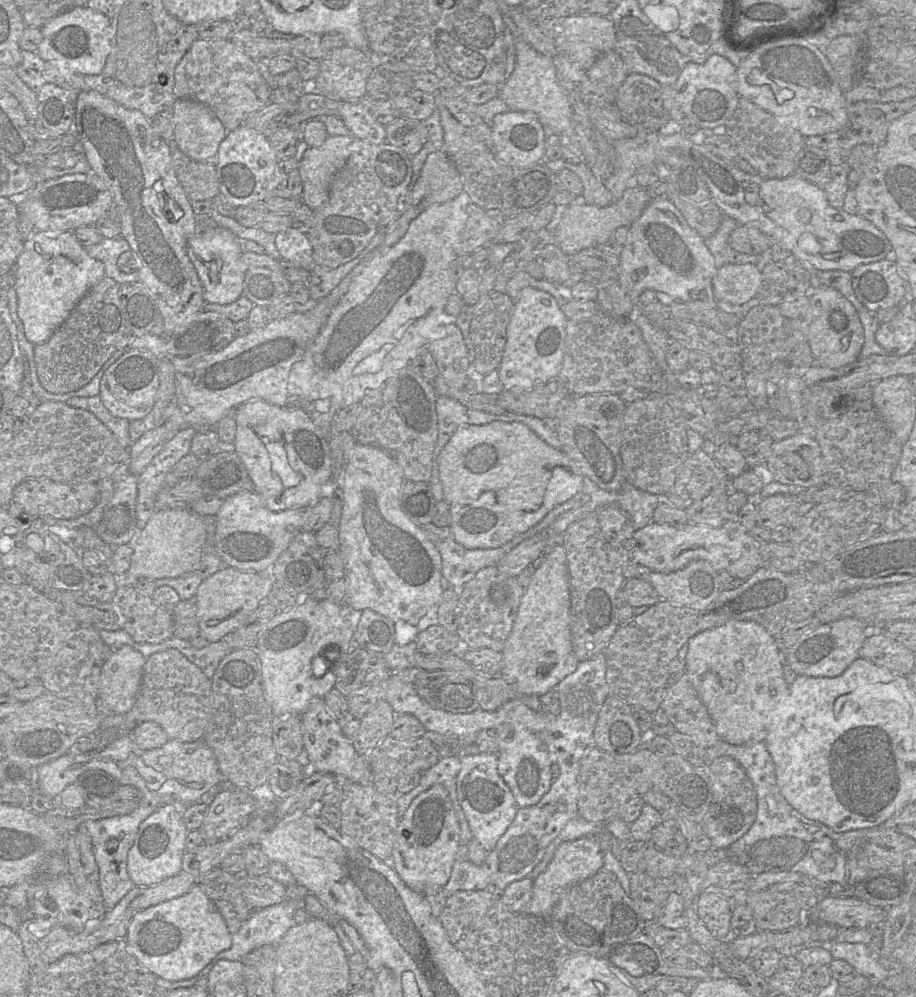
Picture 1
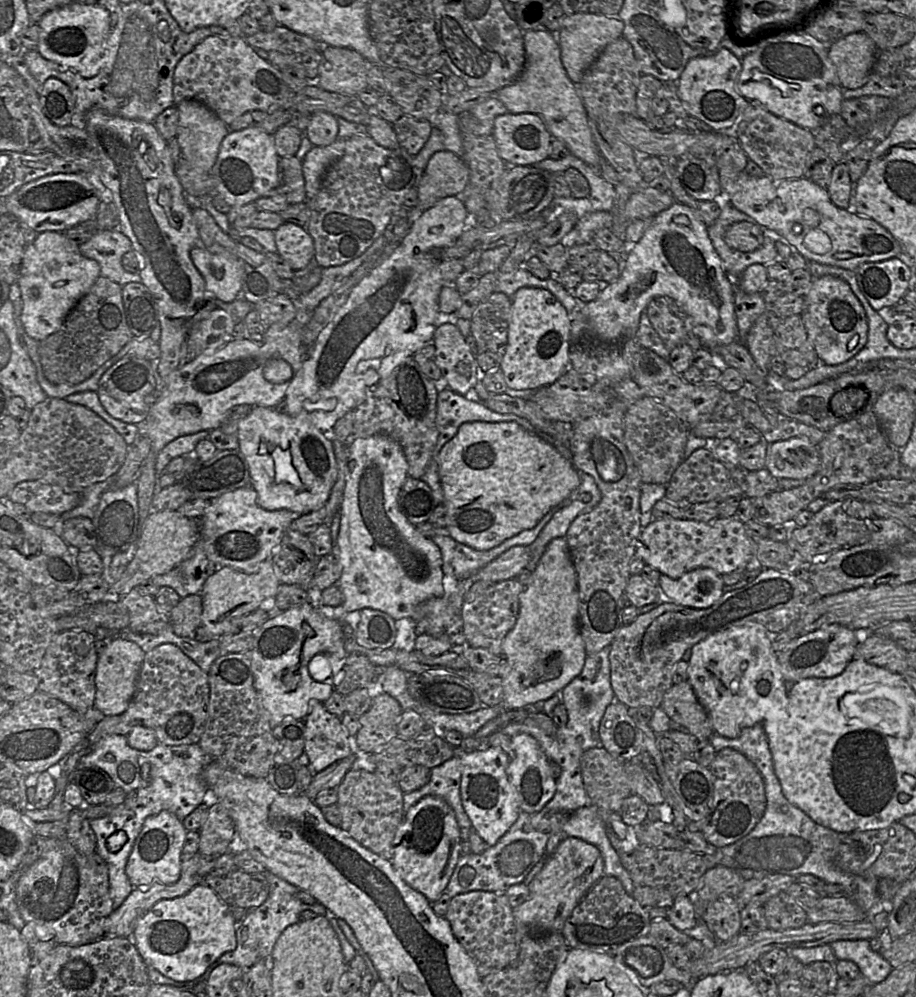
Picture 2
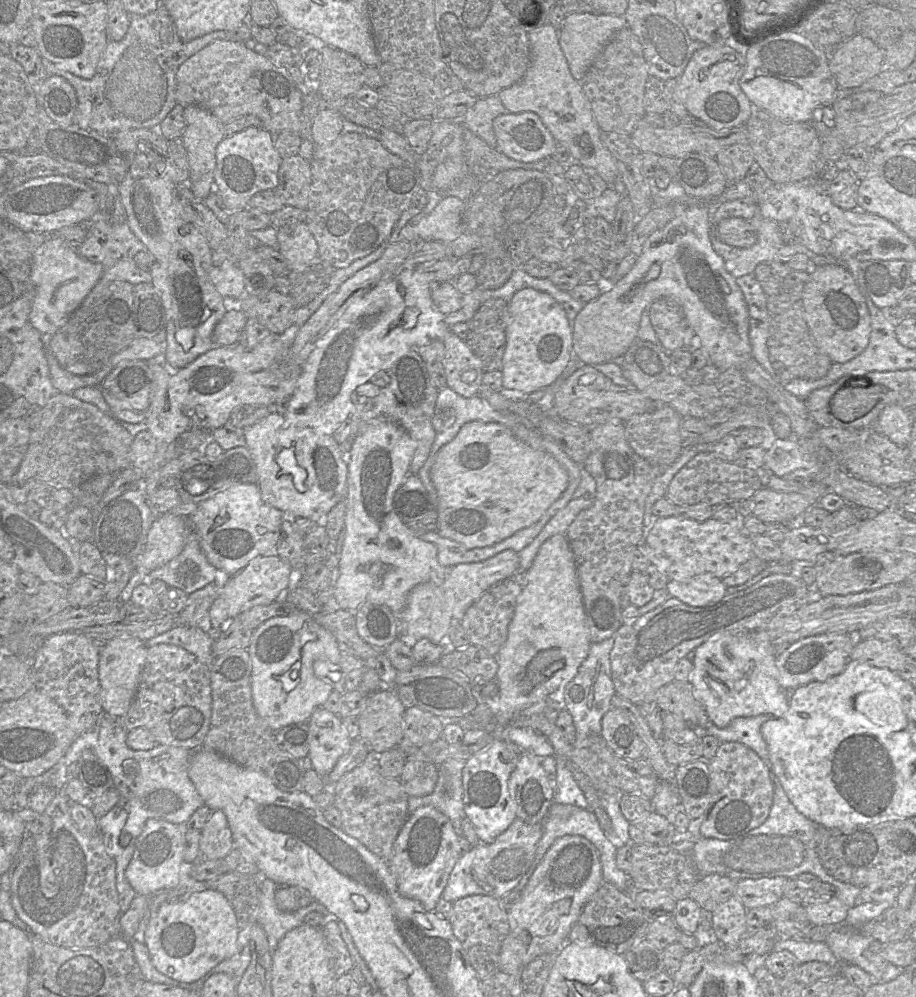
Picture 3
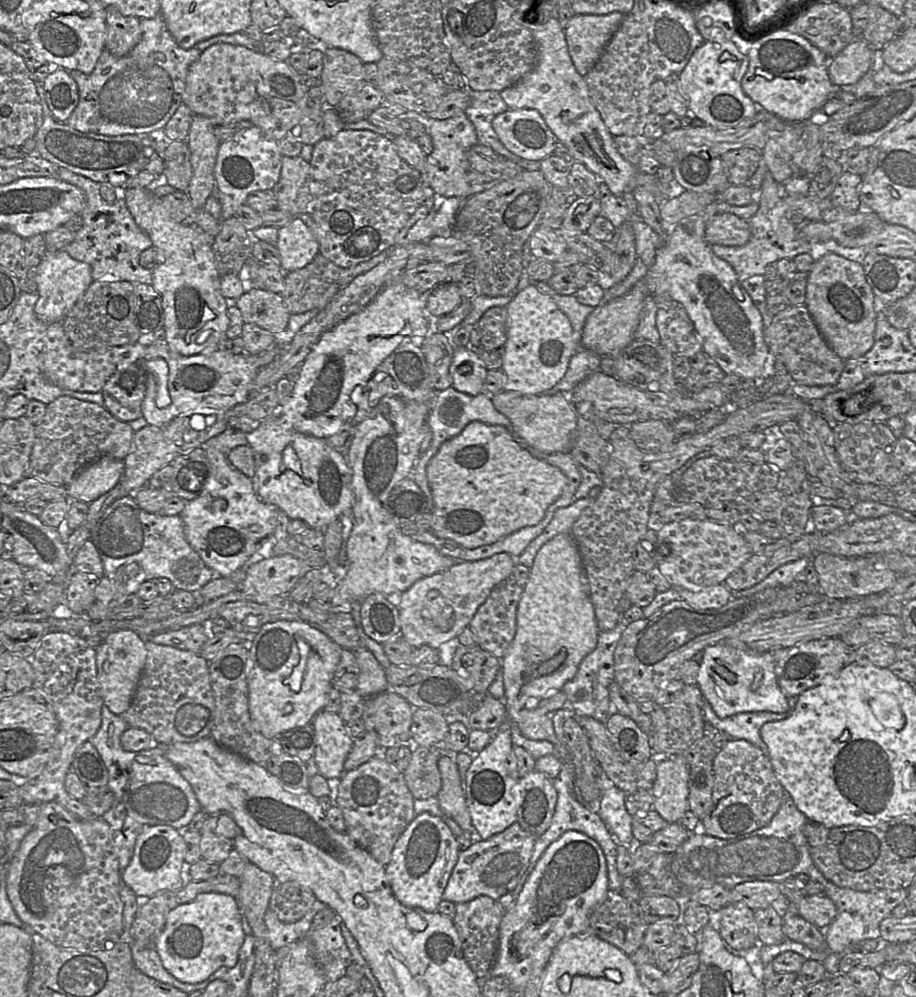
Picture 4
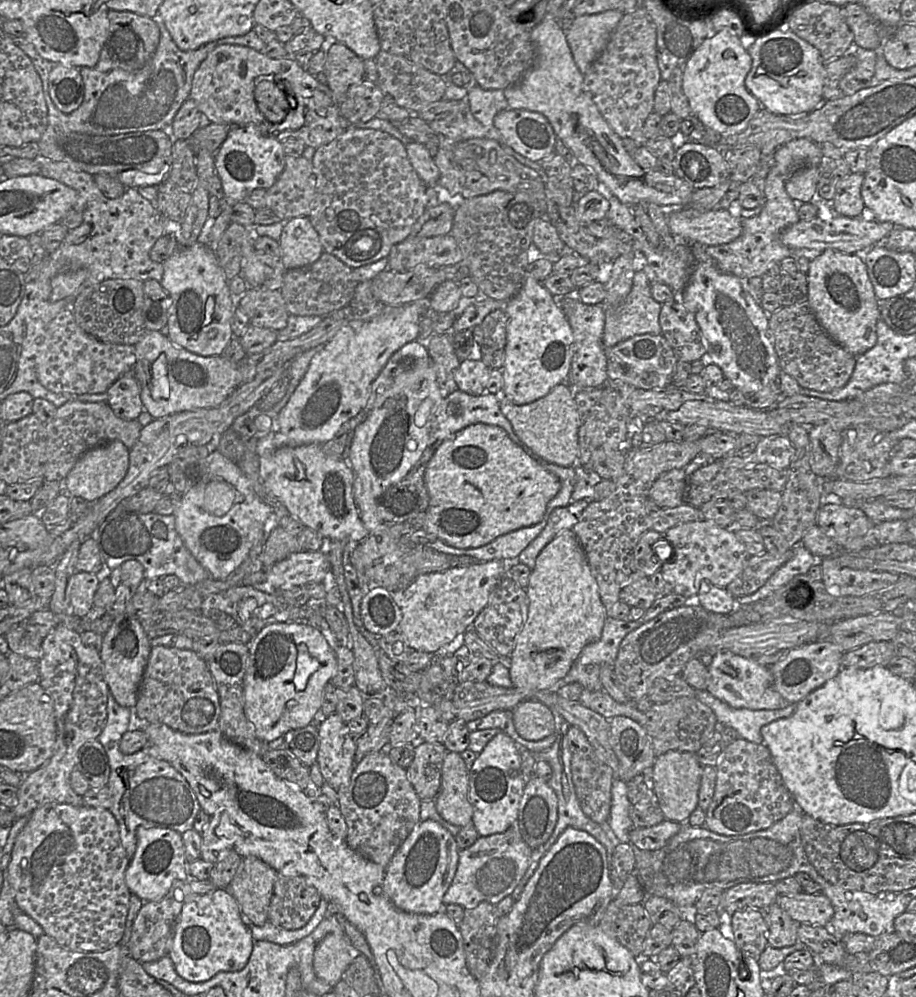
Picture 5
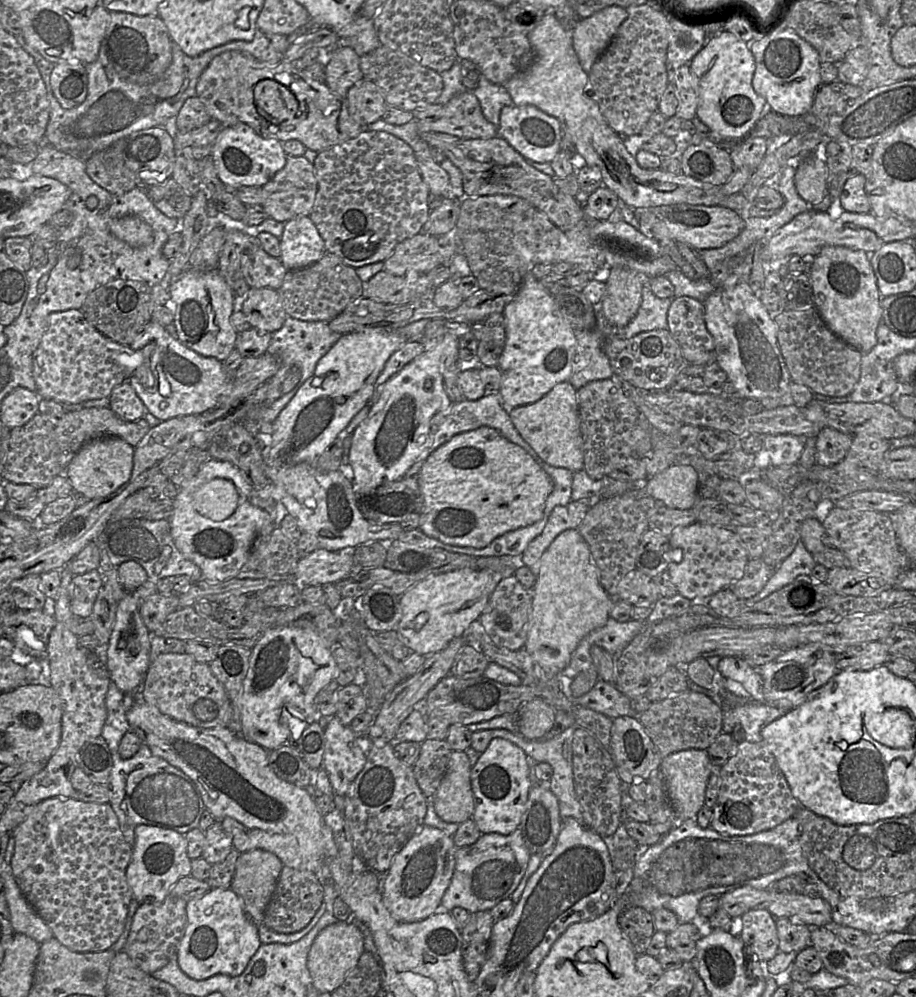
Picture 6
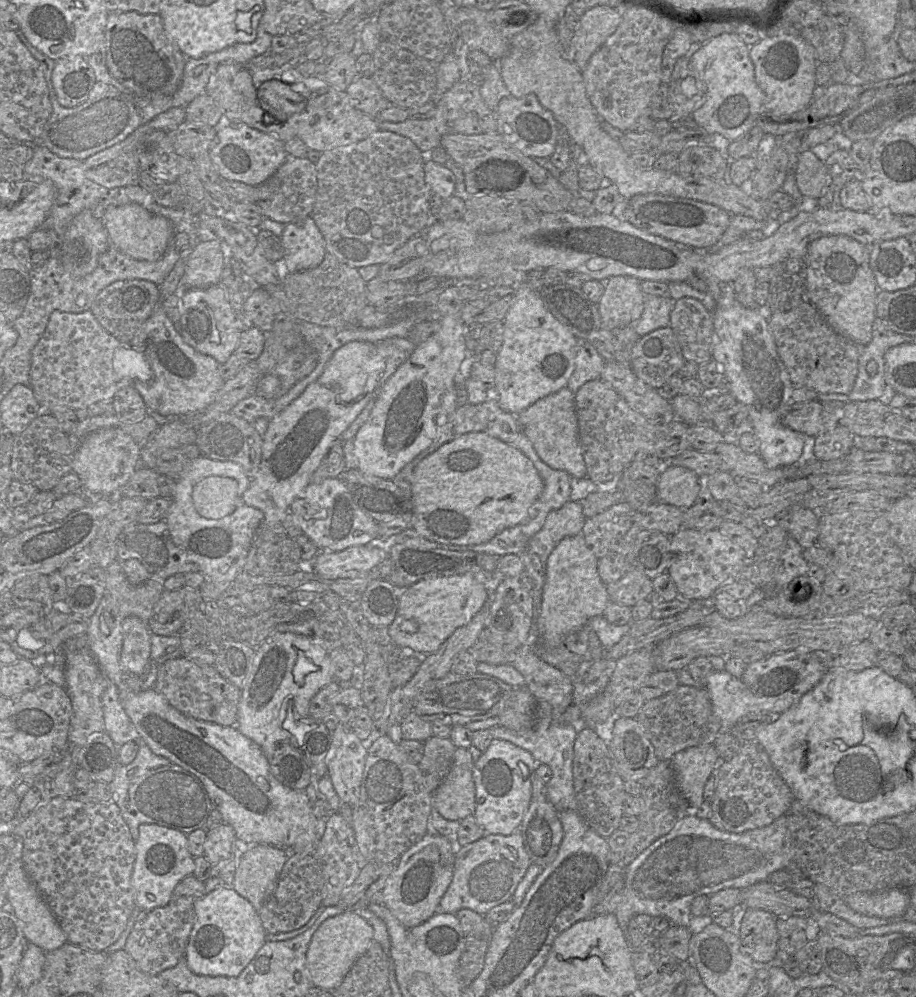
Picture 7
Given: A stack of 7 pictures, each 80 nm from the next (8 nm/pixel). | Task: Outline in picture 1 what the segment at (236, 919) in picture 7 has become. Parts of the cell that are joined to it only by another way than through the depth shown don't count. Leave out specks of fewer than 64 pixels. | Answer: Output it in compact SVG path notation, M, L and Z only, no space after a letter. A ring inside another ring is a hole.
M195 885L186 894L137 912L125 941L128 951L156 977L168 981L196 976L220 952L232 945L232 934L203 890Z

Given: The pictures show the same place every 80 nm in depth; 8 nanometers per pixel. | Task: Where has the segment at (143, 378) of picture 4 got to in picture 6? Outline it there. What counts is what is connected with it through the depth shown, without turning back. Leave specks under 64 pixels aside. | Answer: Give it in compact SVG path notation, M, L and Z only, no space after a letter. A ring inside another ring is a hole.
M125 381L116 386L109 396L109 408L122 420L135 422L144 417L146 408L135 390Z

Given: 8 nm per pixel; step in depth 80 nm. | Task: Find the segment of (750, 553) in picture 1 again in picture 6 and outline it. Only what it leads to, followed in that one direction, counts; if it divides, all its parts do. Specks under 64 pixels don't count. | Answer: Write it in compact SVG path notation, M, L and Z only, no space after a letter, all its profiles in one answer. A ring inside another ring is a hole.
M695 522L685 527L676 527L668 537L670 555L672 550L681 549L682 559L679 563L669 562L666 572L675 585L677 594L690 601L706 601L718 591L728 588L742 578L744 568L750 559L732 528L714 526Z

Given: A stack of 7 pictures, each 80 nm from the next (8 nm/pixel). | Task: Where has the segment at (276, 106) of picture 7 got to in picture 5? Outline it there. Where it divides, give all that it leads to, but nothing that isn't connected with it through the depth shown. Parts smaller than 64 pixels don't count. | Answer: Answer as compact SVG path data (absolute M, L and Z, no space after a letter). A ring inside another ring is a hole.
M262 80L256 85L254 98L259 110L272 123L283 121L290 110L284 91L269 80Z

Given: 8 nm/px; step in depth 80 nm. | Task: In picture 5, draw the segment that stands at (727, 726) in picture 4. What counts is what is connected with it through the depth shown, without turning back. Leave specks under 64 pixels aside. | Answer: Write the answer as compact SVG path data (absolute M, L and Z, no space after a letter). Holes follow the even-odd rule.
M696 690L696 698L712 709L719 725L734 728L740 738L756 744L763 744L762 726L774 720L791 716L796 708L796 704L789 704L783 709L776 710L733 708L707 690Z

